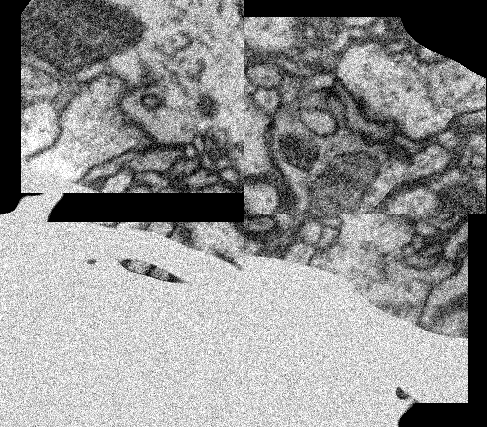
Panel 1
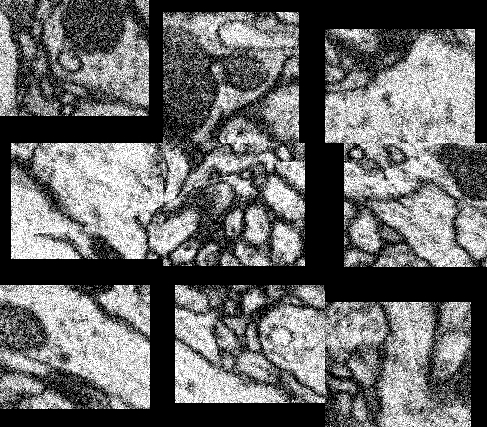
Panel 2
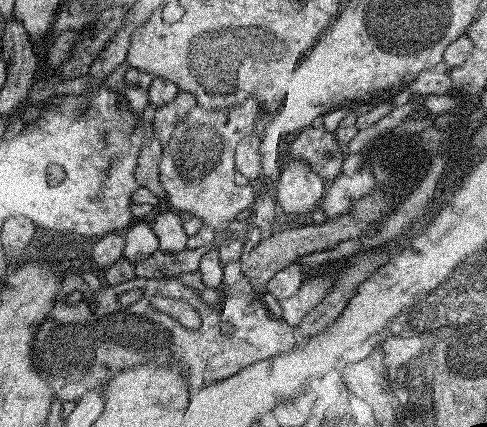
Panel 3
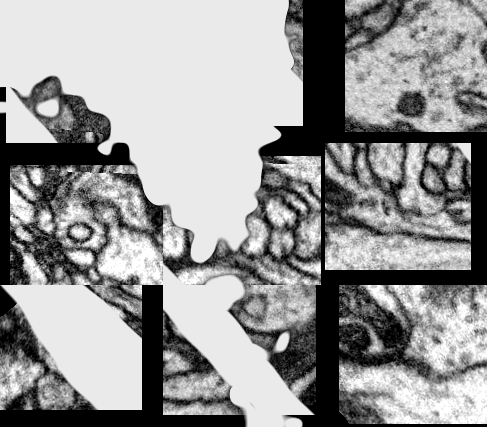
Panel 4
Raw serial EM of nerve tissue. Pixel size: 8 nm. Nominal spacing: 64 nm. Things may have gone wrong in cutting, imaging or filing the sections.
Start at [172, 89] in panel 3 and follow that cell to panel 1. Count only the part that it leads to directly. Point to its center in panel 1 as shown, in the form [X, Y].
[268, 102]

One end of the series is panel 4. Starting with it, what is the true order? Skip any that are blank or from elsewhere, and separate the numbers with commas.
4, 1, 2, 3

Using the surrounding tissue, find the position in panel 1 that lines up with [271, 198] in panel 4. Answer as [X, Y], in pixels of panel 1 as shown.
[121, 180]

